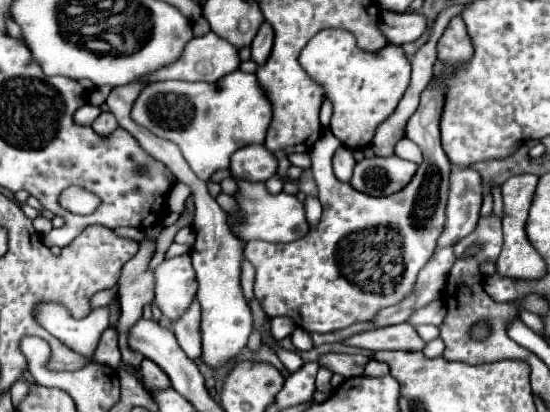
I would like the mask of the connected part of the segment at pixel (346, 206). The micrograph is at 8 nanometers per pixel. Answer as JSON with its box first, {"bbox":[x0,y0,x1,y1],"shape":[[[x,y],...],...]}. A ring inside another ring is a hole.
{"bbox":[245,77,451,333],"shape":[[[441,77],[431,79],[431,83],[421,93],[419,109],[407,121],[405,135],[419,145],[423,151],[423,163],[419,165],[417,173],[409,181],[405,189],[387,197],[371,197],[351,187],[351,183],[343,183],[335,177],[331,167],[331,157],[341,141],[325,129],[319,141],[313,145],[311,151],[311,171],[319,185],[319,201],[323,205],[323,215],[317,227],[311,227],[307,235],[291,243],[267,243],[267,241],[249,241],[245,245],[245,257],[255,265],[255,297],[263,301],[263,311],[269,317],[285,315],[291,317],[299,327],[309,333],[331,333],[343,327],[349,327],[359,321],[369,321],[373,315],[389,305],[395,305],[411,293],[411,285],[415,283],[417,273],[429,261],[437,237],[443,229],[445,221],[445,203],[447,203],[447,189],[449,189],[449,171],[451,163],[441,149],[439,141],[439,119],[443,113],[445,101],[445,81]],[[427,101],[435,101],[435,115],[421,117],[421,107]]]}

